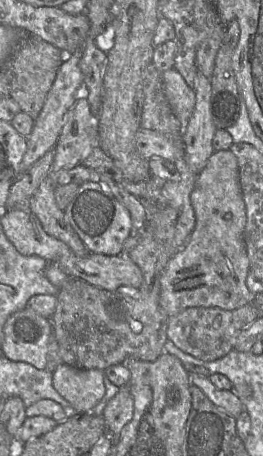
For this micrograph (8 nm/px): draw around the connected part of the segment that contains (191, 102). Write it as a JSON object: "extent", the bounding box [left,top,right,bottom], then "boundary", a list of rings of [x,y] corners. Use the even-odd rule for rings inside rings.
{"extent":[162,68,195,125],"boundary":[[[174,68],[162,72],[162,84],[166,99],[177,119],[184,125],[195,107],[195,91]]]}

